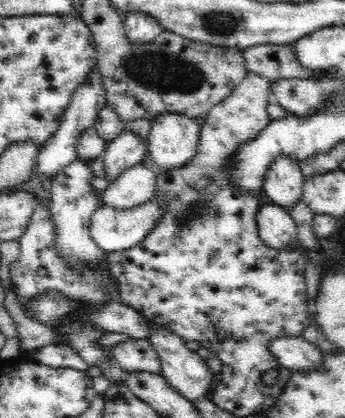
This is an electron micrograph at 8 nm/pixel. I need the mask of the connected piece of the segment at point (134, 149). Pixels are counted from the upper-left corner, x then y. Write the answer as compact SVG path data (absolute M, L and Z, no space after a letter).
M122 131L118 137L107 142L106 149L100 158L104 166L102 177L108 185L117 180L117 177L120 177L126 170L142 162L144 147L147 147L146 141L129 131Z

